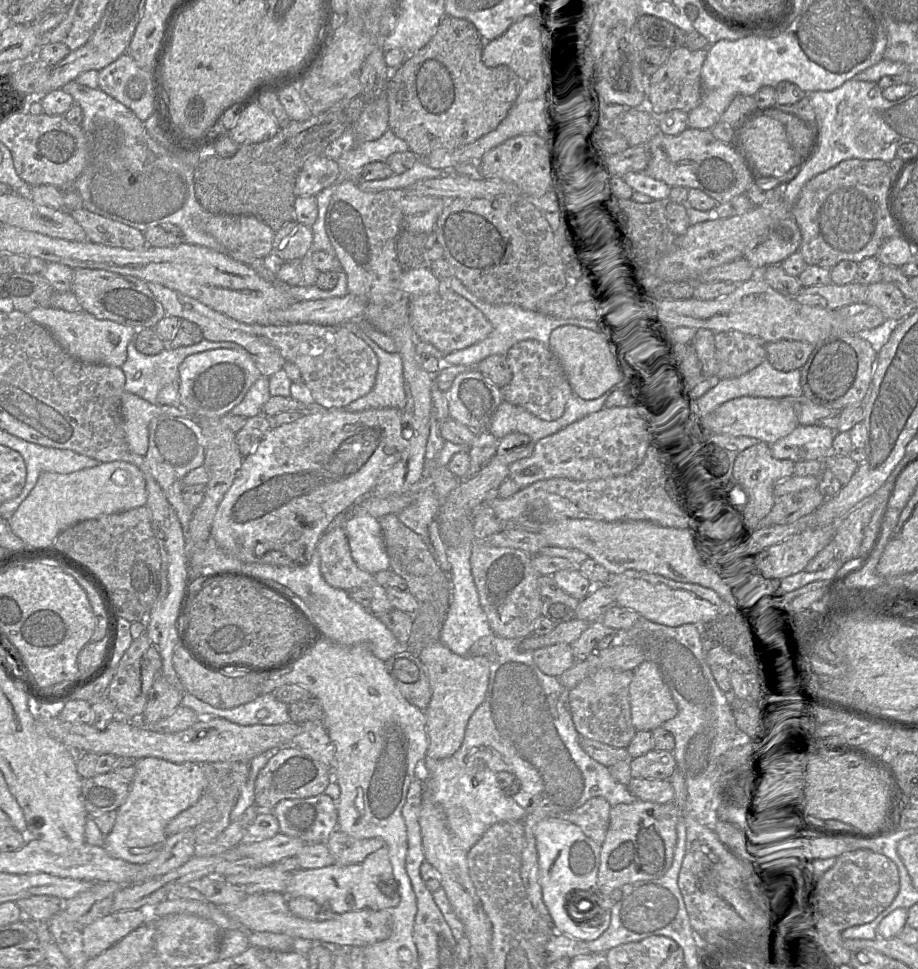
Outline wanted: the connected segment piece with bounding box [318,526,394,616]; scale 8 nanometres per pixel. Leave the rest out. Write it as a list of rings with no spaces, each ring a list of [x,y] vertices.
[[[343,526],[325,532],[318,544],[318,552],[321,574],[330,586],[345,591],[356,588],[368,591],[371,594],[369,611],[375,616],[394,609],[387,598],[385,587],[378,584],[372,574],[362,570],[353,560]]]

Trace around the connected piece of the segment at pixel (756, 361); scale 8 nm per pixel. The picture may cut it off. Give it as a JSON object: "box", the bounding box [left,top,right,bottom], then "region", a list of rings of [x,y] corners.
{"box":[714,331,766,379],"region":[[[738,331],[714,334],[716,379],[739,377],[766,360],[765,342]]]}

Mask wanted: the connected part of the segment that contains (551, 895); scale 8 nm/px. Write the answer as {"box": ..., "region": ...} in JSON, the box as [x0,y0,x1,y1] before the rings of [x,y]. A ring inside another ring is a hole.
{"box":[534,818,614,942],"region":[[[548,818],[540,821],[534,828],[534,835],[538,852],[542,897],[551,915],[552,926],[555,931],[585,942],[597,939],[608,928],[614,905],[609,896],[602,894],[598,888],[601,845],[586,836],[579,826],[556,818]],[[575,897],[579,898],[576,903],[585,902],[585,905],[580,905],[587,910],[582,921],[573,919],[568,913],[569,903]]]}

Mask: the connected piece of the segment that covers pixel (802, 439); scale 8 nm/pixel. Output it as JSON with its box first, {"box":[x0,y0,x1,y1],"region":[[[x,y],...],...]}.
{"box":[770,425,835,463],"region":[[[798,425],[790,434],[770,445],[772,456],[794,463],[824,460],[832,453],[835,431],[816,425]]]}

